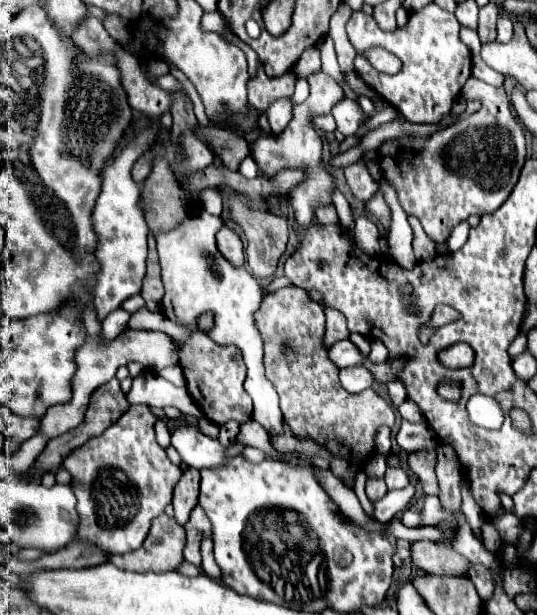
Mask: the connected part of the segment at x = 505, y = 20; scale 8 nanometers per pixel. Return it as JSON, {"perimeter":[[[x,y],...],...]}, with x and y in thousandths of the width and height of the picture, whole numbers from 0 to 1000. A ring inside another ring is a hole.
{"perimeter":[[[933,28],[926,37],[926,67],[952,67],[955,60],[955,34],[948,28]]]}

